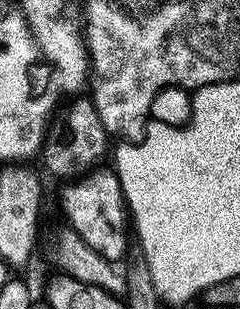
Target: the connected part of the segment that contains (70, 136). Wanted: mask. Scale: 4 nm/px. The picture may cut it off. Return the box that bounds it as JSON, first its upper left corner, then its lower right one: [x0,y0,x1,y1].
[40,99,112,183]

